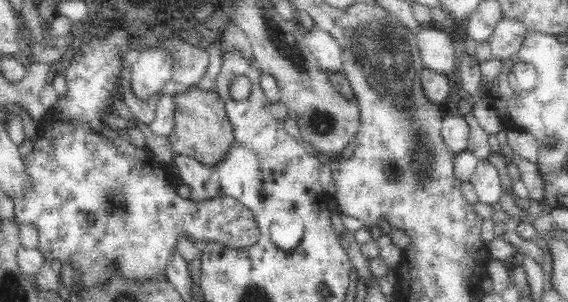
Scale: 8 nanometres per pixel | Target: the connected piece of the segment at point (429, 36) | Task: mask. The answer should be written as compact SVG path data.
M423 26L417 35L417 46L421 55L422 67L428 68L449 79L455 78L454 46L451 34L436 26Z

